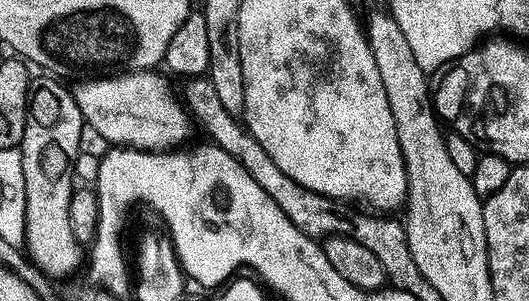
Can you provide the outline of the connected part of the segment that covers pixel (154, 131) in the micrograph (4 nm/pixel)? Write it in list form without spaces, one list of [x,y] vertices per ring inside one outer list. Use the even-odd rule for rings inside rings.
[[[156,71],[116,73],[111,77],[92,77],[89,83],[75,88],[78,109],[85,124],[114,147],[166,153],[177,150],[190,137],[192,119],[172,87]]]

